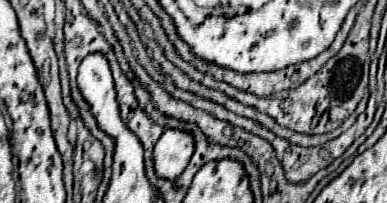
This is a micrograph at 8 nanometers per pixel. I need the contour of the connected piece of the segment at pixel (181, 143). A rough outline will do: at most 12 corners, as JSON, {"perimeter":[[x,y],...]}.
{"perimeter":[[166,129],[154,147],[154,169],[178,179],[194,153],[192,135]]}

